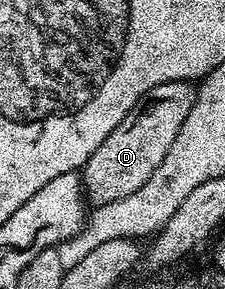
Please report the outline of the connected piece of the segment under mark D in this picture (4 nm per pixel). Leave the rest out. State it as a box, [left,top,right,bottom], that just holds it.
[81,81,196,206]

